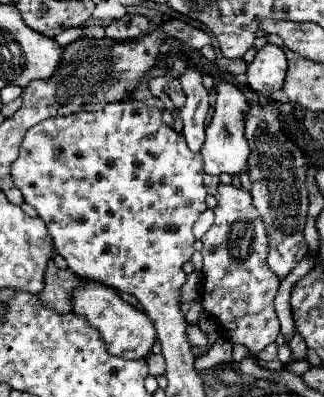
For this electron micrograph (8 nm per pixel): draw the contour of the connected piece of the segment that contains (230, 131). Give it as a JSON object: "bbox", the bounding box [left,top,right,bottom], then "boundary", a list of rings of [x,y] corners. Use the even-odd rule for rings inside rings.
{"bbox":[201,80,249,174],"boundary":[[[219,80],[215,84],[217,92],[217,104],[215,104],[215,114],[211,124],[207,126],[207,140],[201,148],[203,154],[203,164],[207,174],[239,174],[247,172],[247,156],[249,156],[249,144],[243,134],[243,114],[247,112],[247,100],[245,94],[231,82]]]}

